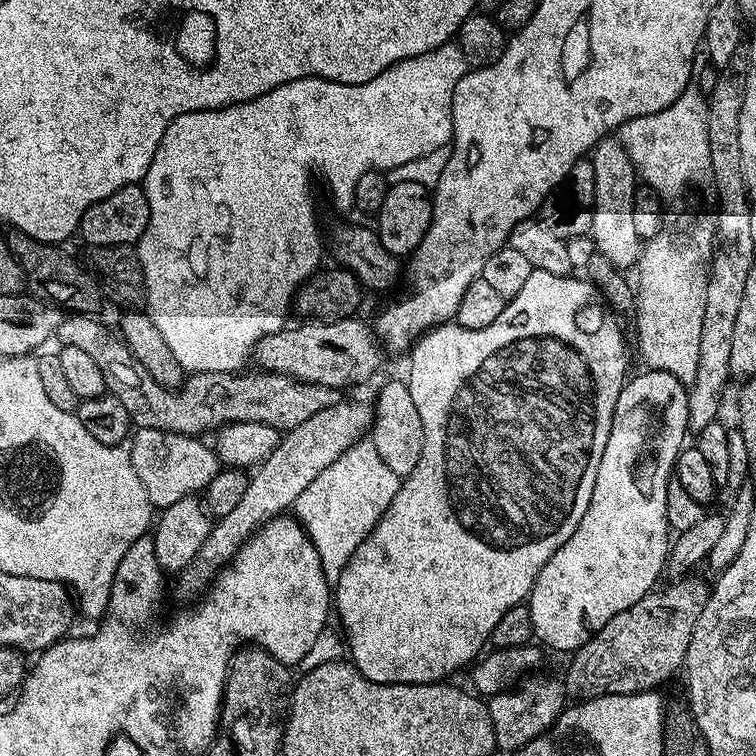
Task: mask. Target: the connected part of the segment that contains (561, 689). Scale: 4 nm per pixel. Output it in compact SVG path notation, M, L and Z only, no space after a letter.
M533 674L526 680L519 681L518 686L511 690L500 692L487 701L488 717L494 726L494 738L497 749L505 748L508 754L526 746L531 740L536 740L547 732L557 720L561 719L565 711L564 696L566 688L552 676Z

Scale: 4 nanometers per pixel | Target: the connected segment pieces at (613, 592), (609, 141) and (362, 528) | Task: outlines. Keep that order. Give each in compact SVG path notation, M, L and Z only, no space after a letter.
M644 370L641 373L641 376L636 376L633 380L631 377L625 383L623 390L618 394L618 402L614 406L614 418L612 419L610 438L606 438L606 450L602 450L602 462L598 462L598 478L594 478L594 494L590 494L590 506L586 510L586 514L582 514L580 527L574 530L574 534L570 534L570 538L566 538L566 542L562 542L562 546L558 546L558 550L554 550L550 562L546 562L546 566L542 566L542 570L532 587L532 594L526 601L530 610L532 631L535 639L545 649L551 650L553 648L554 651L565 652L565 654L575 652L576 649L580 648L594 634L598 634L598 630L602 630L602 626L606 626L606 622L610 622L610 618L614 618L614 614L622 614L622 610L634 606L634 602L638 602L646 593L653 591L657 587L657 584L655 578L652 576L663 577L665 575L665 561L668 559L670 549L670 536L668 538L668 534L670 535L670 527L668 523L668 511L666 510L666 490L668 489L668 481L673 479L674 465L680 449L685 447L686 444L684 432L687 433L689 431L689 389L685 385L677 382L674 374L654 372L651 370Z
M612 134L596 142L595 148L590 153L590 159L594 166L594 198L596 203L592 208L591 237L596 244L596 251L601 252L616 268L621 270L635 269L636 261L640 259L642 251L642 237L634 231L634 206L636 205L636 189L638 177L634 162L630 162L630 154L622 146L620 140Z
M365 438L356 441L341 454L330 467L322 470L310 486L297 498L295 507L300 508L298 513L312 544L318 550L318 556L324 567L326 578L335 582L340 576L340 571L350 562L352 555L358 550L358 546L374 530L374 526L382 519L385 510L390 506L394 494L398 494L402 480L382 462L378 450L374 450L371 439Z

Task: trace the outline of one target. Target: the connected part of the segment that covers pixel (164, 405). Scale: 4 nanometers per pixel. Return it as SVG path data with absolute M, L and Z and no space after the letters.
M68 314L61 319L56 330L55 339L61 345L69 344L78 346L78 350L90 354L94 362L98 362L98 370L102 370L107 391L126 406L126 414L130 414L133 425L136 428L153 428L154 430L166 430L177 432L187 436L199 437L200 432L211 433L219 430L226 424L234 422L262 422L266 426L274 426L281 433L289 432L294 426L302 426L306 418L314 418L314 414L321 413L338 402L337 389L330 386L318 386L314 382L302 382L292 376L283 376L277 372L265 372L249 370L238 372L194 372L185 379L179 388L173 390L162 386L150 376L150 370L134 358L134 354L124 343L123 339L115 331L106 328L95 315L92 314Z

